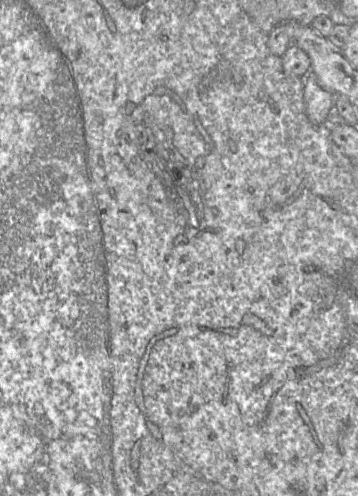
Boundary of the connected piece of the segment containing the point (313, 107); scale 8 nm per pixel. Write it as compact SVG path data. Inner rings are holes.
M312 72L304 77L303 84L305 110L309 120L316 125L327 124L336 95L324 89Z

